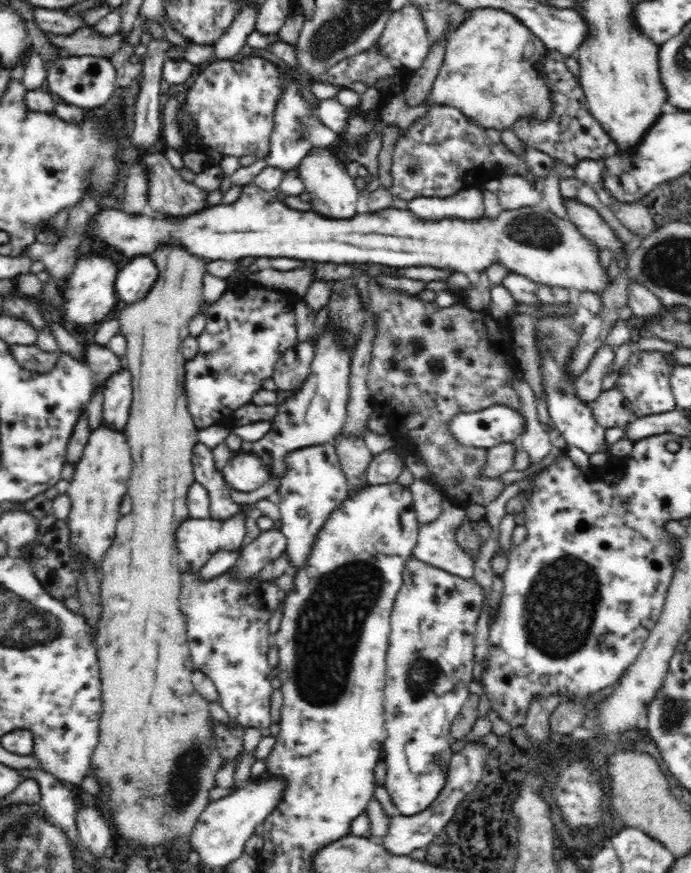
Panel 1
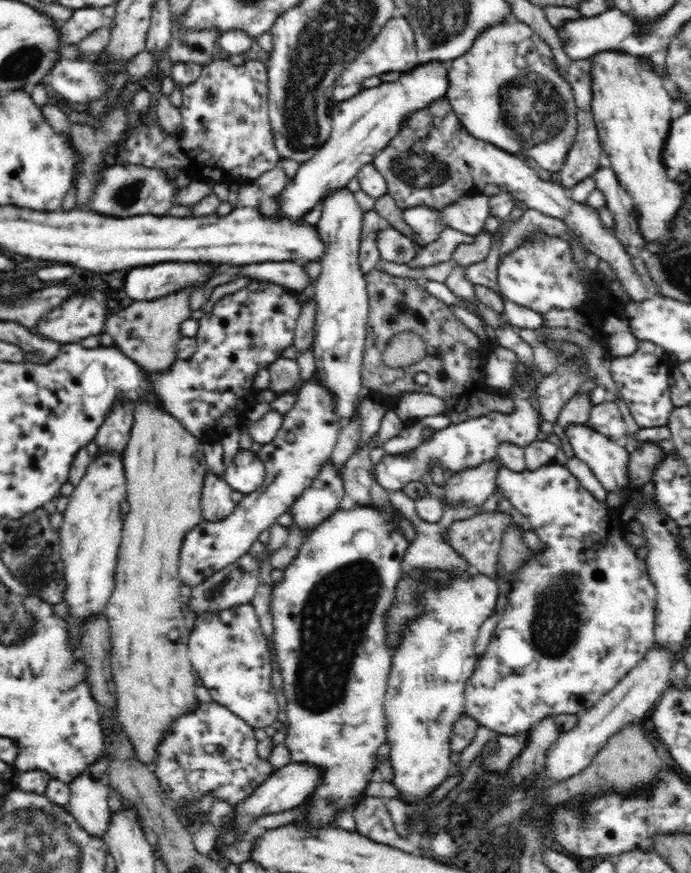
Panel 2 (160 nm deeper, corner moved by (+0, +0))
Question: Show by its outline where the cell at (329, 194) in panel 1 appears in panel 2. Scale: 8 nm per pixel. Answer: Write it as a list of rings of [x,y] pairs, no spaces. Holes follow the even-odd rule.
[[[340,188],[336,192],[328,192],[324,200],[320,202],[322,216],[317,225],[318,233],[324,243],[324,254],[321,256],[321,273],[312,284],[315,289],[315,335],[311,350],[314,352],[316,371],[318,379],[327,386],[333,396],[336,396],[334,412],[338,418],[342,418],[342,424],[356,416],[358,412],[358,398],[365,392],[362,379],[362,363],[364,351],[367,348],[367,316],[369,313],[369,294],[367,291],[367,280],[365,274],[360,271],[359,251],[361,248],[361,231],[363,228],[362,209],[353,193],[348,188]]]

